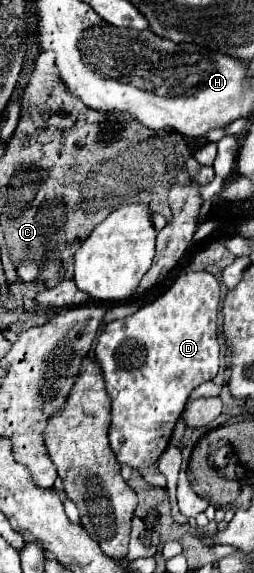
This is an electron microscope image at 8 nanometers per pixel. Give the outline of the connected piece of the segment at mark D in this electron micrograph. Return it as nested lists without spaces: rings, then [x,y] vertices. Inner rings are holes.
[[[186,272],[154,302],[142,306],[132,316],[110,322],[102,328],[94,356],[98,358],[106,392],[112,398],[110,444],[120,464],[126,464],[142,474],[150,486],[166,488],[166,476],[158,470],[158,460],[164,454],[172,430],[184,412],[188,396],[200,384],[212,380],[220,366],[220,344],[216,336],[220,284],[210,272]]]

